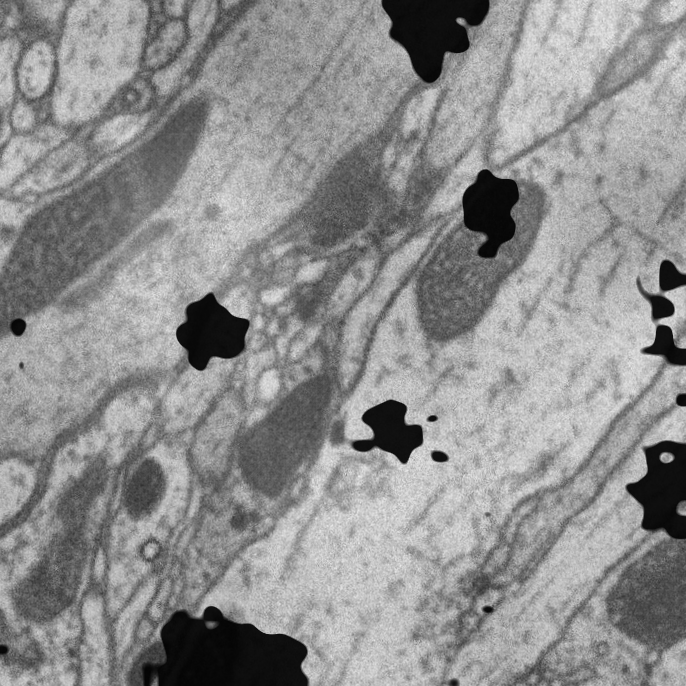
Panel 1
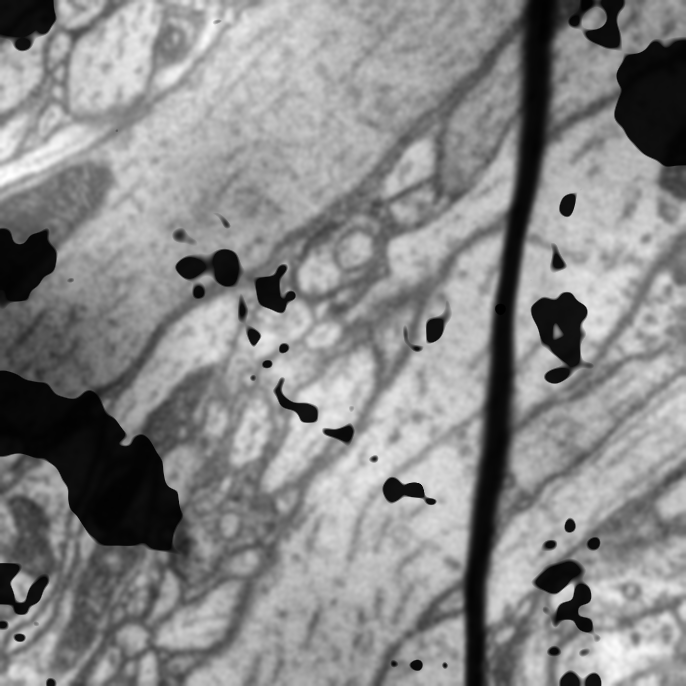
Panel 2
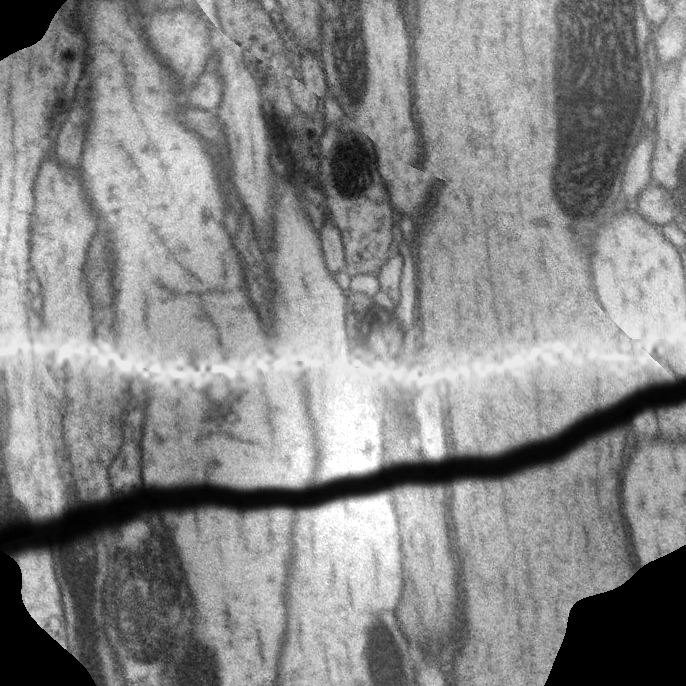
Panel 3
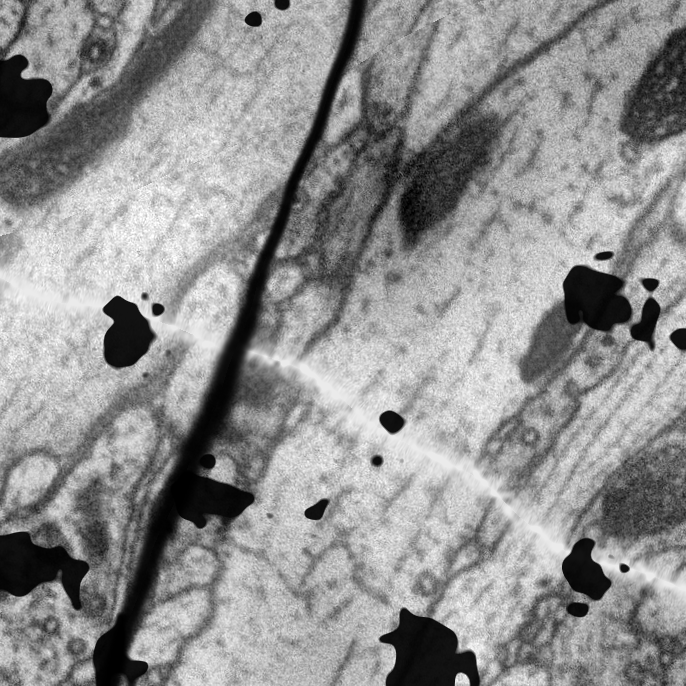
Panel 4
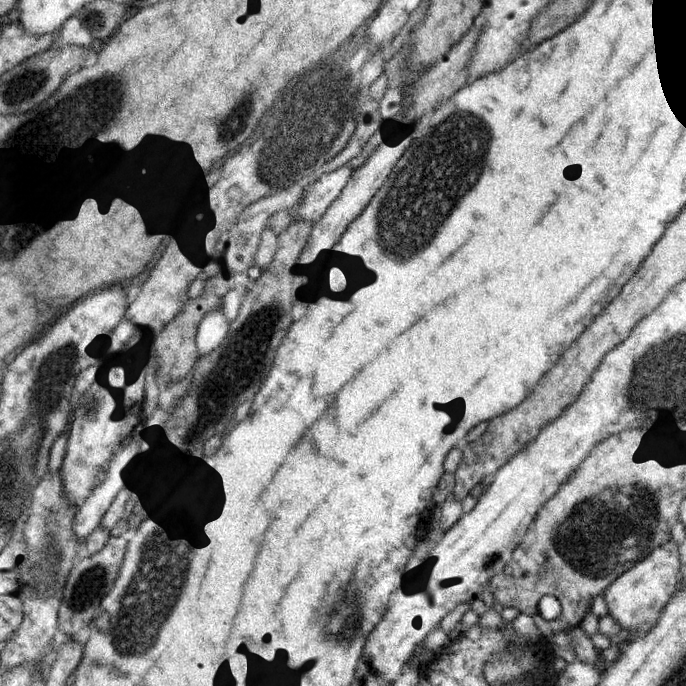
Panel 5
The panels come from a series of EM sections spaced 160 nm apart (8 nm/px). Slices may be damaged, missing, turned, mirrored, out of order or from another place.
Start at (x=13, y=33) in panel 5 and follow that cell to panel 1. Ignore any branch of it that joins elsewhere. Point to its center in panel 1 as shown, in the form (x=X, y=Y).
(x=22, y=154)

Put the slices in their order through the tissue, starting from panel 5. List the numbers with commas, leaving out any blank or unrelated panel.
5, 1, 4, 2, 3

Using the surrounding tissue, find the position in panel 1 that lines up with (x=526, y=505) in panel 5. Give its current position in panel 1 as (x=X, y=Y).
(x=577, y=570)

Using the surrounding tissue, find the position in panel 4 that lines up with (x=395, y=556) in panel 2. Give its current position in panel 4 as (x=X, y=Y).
(x=388, y=537)

